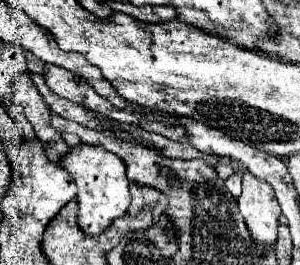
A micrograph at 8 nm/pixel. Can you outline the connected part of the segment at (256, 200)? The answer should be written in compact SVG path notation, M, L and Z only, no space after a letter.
M244 171L238 207L254 241L266 249L272 247L276 243L280 215L280 205L276 203L272 187L266 181L256 179L250 171Z

